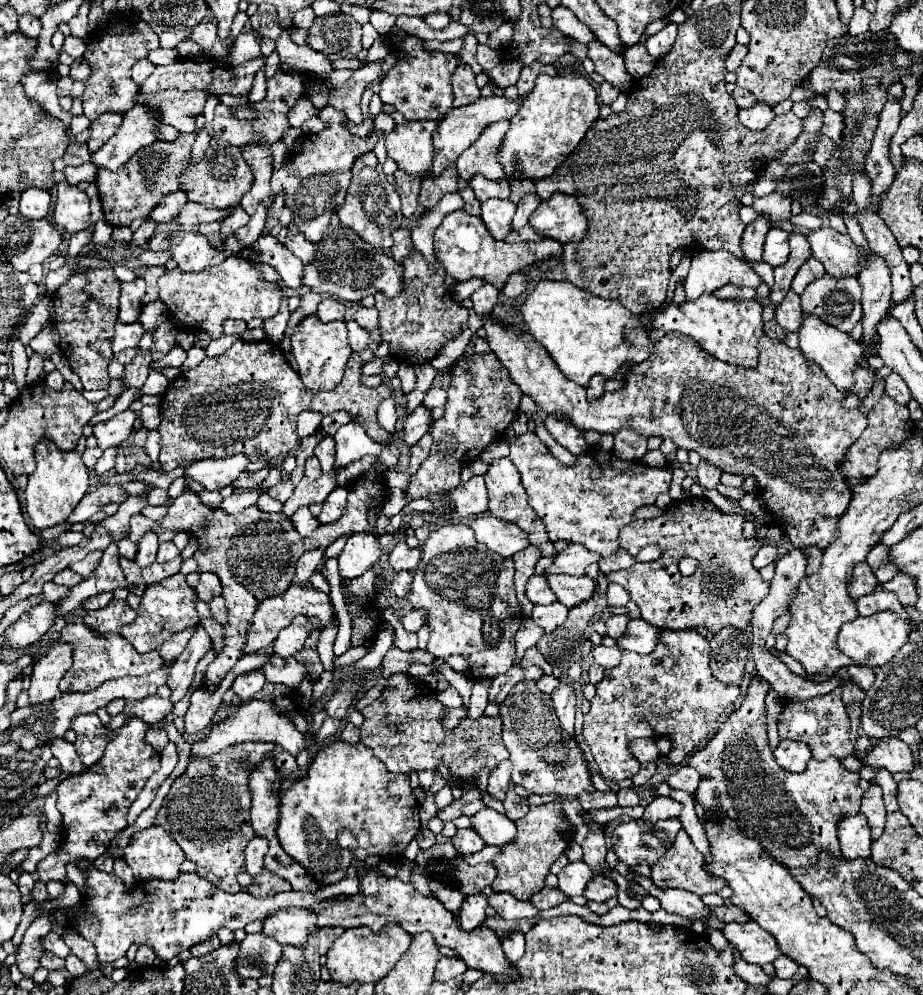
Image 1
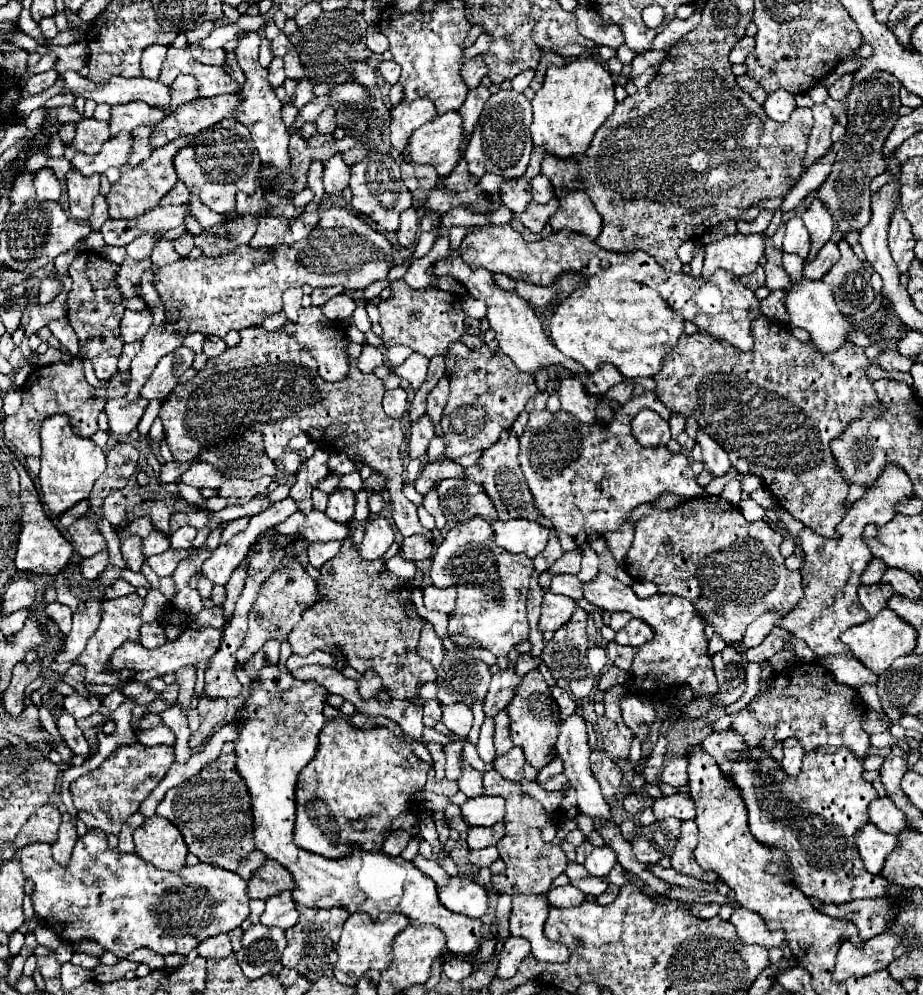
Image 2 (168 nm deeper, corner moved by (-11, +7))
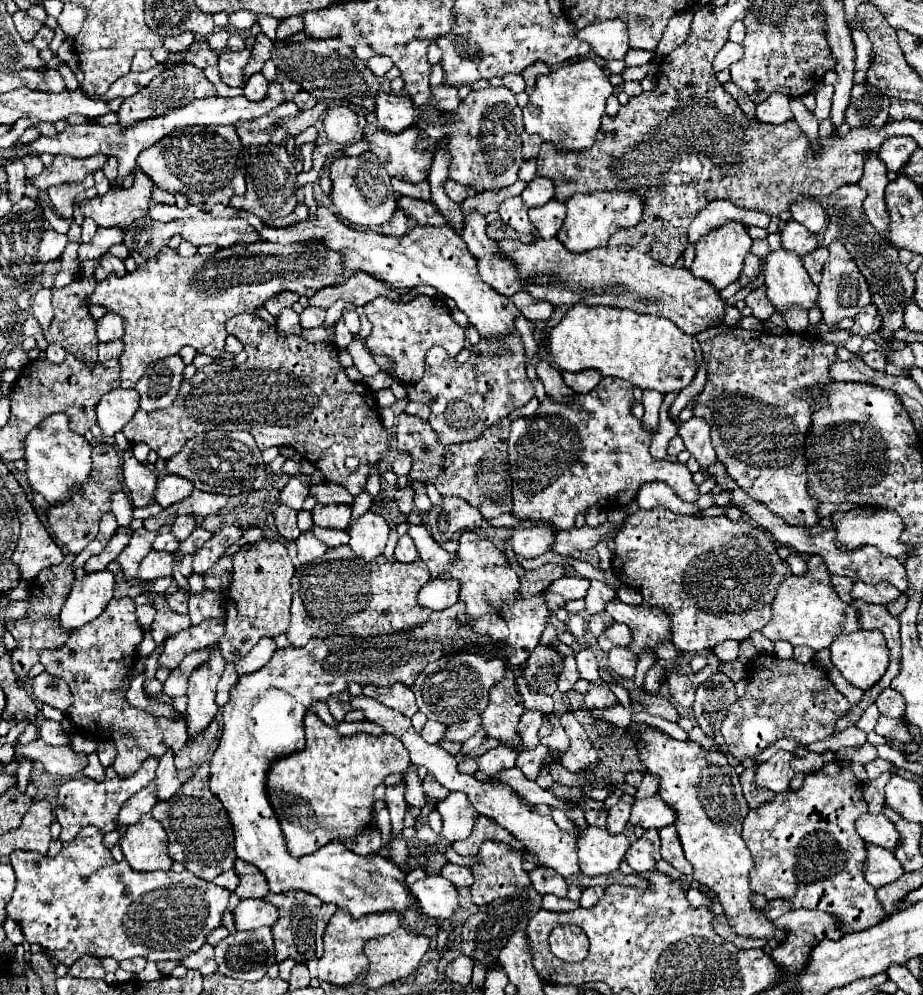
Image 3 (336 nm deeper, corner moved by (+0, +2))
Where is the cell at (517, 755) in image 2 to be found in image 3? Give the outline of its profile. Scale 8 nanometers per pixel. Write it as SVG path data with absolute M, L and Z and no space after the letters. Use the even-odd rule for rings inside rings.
M497 746L497 748L491 748L487 750L483 756L477 758L477 766L479 766L479 772L483 772L485 776L495 776L503 770L509 770L515 766L515 758L517 758L517 752L509 746Z

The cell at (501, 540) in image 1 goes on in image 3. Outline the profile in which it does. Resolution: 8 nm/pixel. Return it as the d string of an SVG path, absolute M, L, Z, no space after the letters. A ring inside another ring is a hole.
M515 528L505 544L513 554L523 558L537 558L545 554L555 540L555 532L547 528Z

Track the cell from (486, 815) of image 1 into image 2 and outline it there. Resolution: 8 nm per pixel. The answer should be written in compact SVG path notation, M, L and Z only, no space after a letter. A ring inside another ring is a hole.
M478 795L466 799L460 805L462 817L468 827L492 827L494 823L504 821L504 799L494 795Z

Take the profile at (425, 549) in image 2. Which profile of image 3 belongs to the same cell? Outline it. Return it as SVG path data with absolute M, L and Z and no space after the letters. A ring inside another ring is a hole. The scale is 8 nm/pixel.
M405 534L399 538L397 546L395 546L395 558L399 562L415 562L417 560L417 550L415 550L415 542Z

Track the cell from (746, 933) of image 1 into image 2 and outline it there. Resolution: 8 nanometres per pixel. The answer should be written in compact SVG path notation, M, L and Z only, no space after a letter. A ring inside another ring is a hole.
M736 909L734 915L730 917L730 921L736 925L738 937L744 943L758 943L764 947L780 947L780 943L784 941L784 933L768 931L768 927L764 925L764 919L754 911Z

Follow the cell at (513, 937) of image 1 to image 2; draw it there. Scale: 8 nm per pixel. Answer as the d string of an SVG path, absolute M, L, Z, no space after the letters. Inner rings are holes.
M508 937L504 941L504 947L498 955L500 965L496 969L496 977L500 979L510 979L516 975L518 965L524 961L524 957L530 955L530 945L522 937Z

